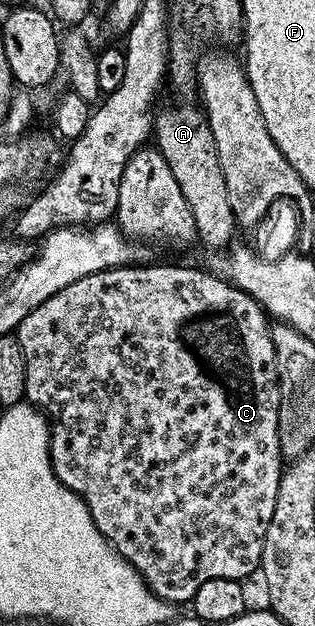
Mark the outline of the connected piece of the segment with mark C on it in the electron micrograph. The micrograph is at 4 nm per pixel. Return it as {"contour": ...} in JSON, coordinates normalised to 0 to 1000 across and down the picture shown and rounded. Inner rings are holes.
{"contour":[[[492,422],[483,428],[416,428],[419,425],[381,425],[375,428],[337,428],[330,435],[283,438],[168,470],[117,495],[105,495],[60,516],[54,535],[67,565],[79,565],[79,623],[73,625],[83,644],[111,647],[156,673],[162,704],[156,706],[156,725],[168,757],[200,772],[200,778],[232,783],[283,808],[283,821],[302,829],[302,839],[317,853],[425,904],[454,920],[454,928],[473,935],[489,952],[511,954],[546,968],[590,966],[625,949],[625,941],[663,930],[663,923],[727,923],[730,927],[781,928],[781,920],[813,919],[835,891],[841,872],[841,853],[854,847],[854,834],[867,834],[867,815],[879,808],[879,789],[886,772],[905,752],[902,733],[886,727],[886,682],[879,681],[879,655],[886,653],[886,593],[873,583],[873,554],[854,522],[854,506],[835,490],[784,466],[724,450],[705,439],[667,441],[632,428],[578,428],[568,422]]]}

